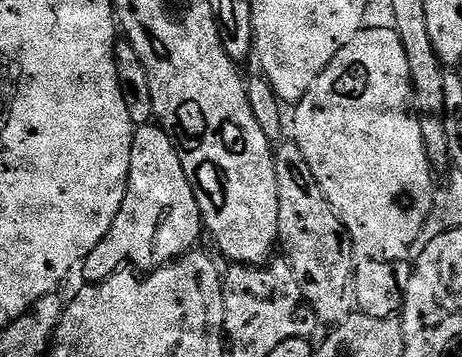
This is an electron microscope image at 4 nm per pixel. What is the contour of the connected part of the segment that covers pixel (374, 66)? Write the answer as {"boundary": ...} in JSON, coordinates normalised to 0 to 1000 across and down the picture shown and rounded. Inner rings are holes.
{"boundary":[[[790,76],[740,140],[732,140],[727,160],[712,174],[706,196],[680,218],[680,241],[660,246],[656,269],[647,272],[641,317],[632,325],[630,389],[660,434],[662,454],[669,457],[671,476],[677,479],[680,499],[686,501],[688,521],[699,532],[703,552],[712,560],[732,611],[745,627],[753,664],[762,678],[764,697],[781,720],[801,728],[874,728],[883,703],[900,695],[900,669],[922,622],[922,611],[935,585],[939,557],[939,513],[935,515],[935,482],[939,465],[926,451],[922,409],[913,387],[913,353],[909,325],[896,300],[896,272],[892,263],[892,221],[887,218],[887,174],[879,168],[879,140],[870,134],[870,106],[857,90],[855,76],[803,78]]]}

